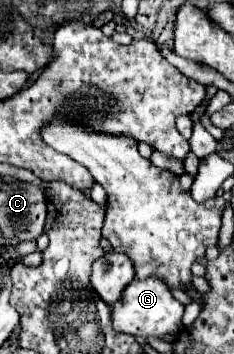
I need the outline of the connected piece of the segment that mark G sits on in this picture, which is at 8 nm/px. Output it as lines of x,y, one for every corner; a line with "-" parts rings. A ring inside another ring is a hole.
134,279
124,289
120,303
112,307
112,327
120,333
128,333
134,337
162,337
166,333
176,335
182,329
182,313
184,305
172,297
170,289
160,279

